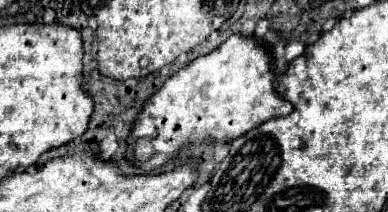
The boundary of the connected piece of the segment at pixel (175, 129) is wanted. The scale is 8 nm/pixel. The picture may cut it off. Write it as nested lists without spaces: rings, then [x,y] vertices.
[[[234,34],[216,50],[192,60],[186,68],[170,76],[164,86],[148,100],[140,112],[128,140],[148,138],[154,146],[154,160],[146,170],[158,168],[190,142],[230,142],[248,130],[260,126],[268,118],[286,116],[294,108],[274,90],[272,54],[254,36]]]

